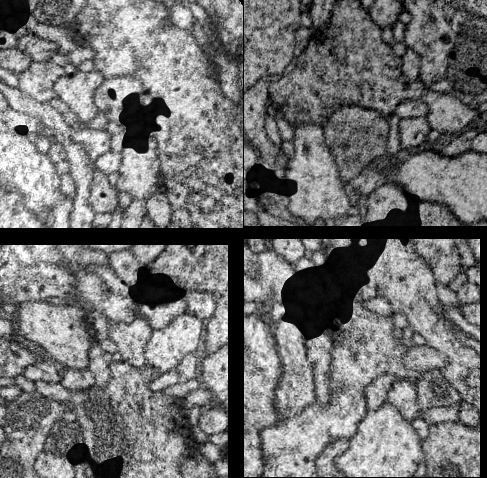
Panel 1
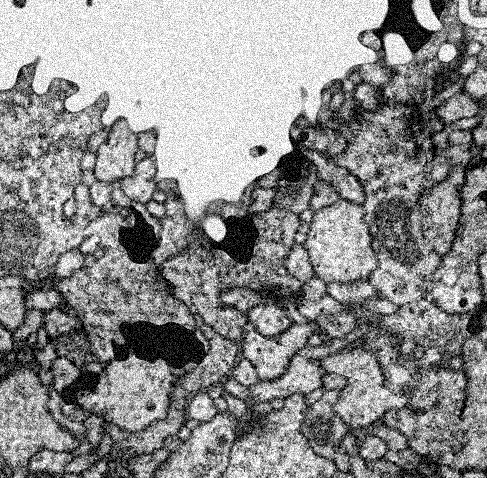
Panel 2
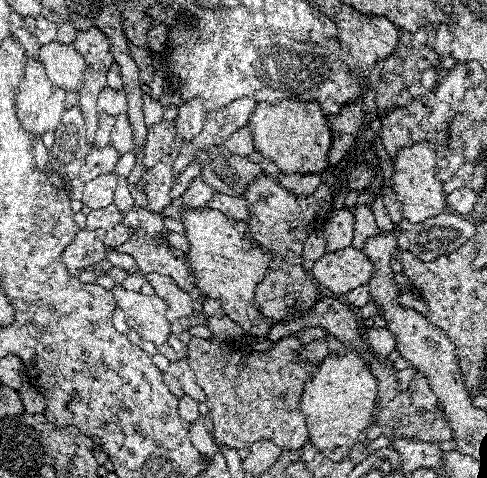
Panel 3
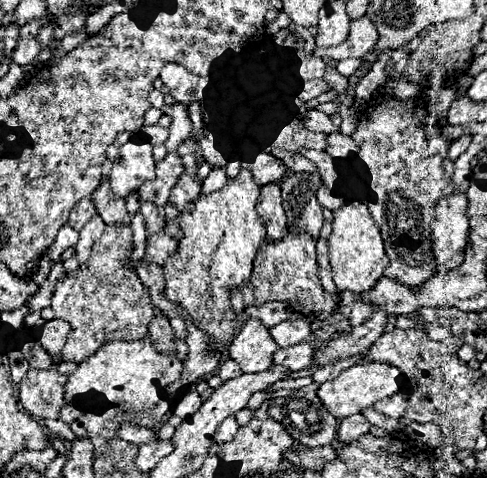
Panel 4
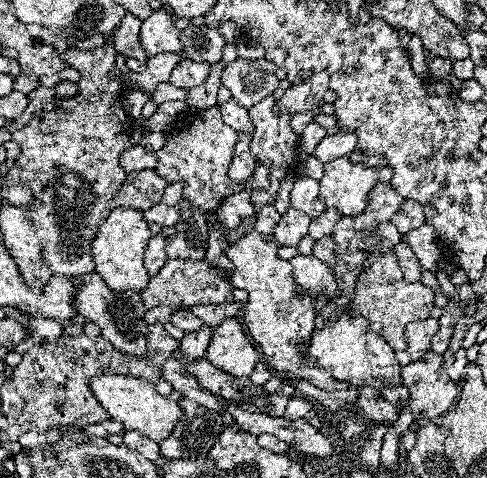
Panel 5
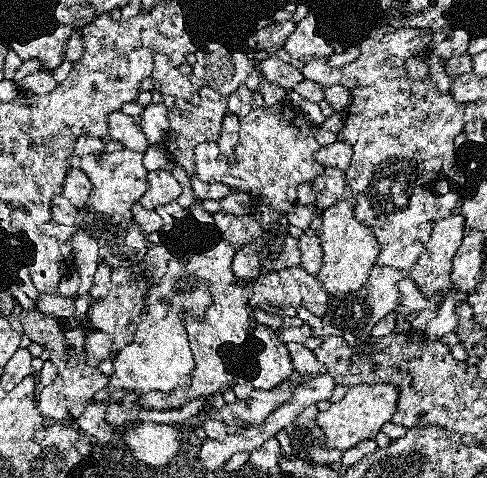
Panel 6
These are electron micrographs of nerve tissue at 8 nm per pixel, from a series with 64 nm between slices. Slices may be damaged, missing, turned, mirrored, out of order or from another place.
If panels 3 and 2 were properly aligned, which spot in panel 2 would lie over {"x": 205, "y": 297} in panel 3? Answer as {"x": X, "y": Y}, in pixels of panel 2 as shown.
{"x": 157, "y": 213}

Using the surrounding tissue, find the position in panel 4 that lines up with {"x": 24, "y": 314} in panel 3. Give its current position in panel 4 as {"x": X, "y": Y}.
{"x": 87, "y": 50}

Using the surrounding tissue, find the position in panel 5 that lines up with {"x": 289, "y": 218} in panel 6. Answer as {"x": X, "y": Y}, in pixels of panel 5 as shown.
{"x": 182, "y": 222}

